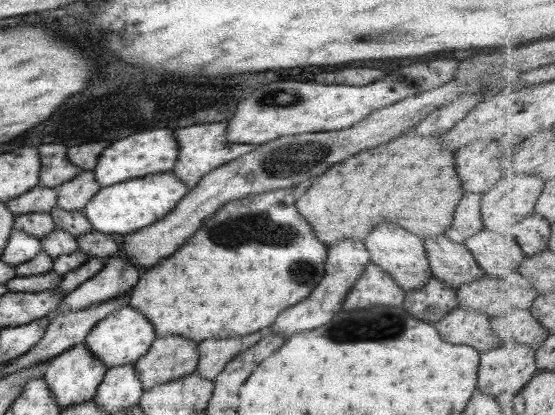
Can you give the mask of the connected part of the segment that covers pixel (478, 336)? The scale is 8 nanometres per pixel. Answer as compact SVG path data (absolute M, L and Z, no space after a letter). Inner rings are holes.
M456 307L433 324L442 341L452 345L469 345L478 353L484 353L505 344L490 328L492 312L479 312Z

